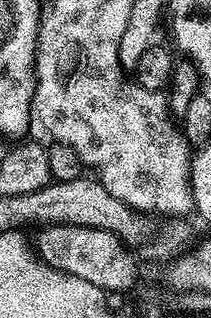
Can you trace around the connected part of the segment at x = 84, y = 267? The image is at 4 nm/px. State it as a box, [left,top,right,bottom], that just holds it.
[35,223,138,294]

